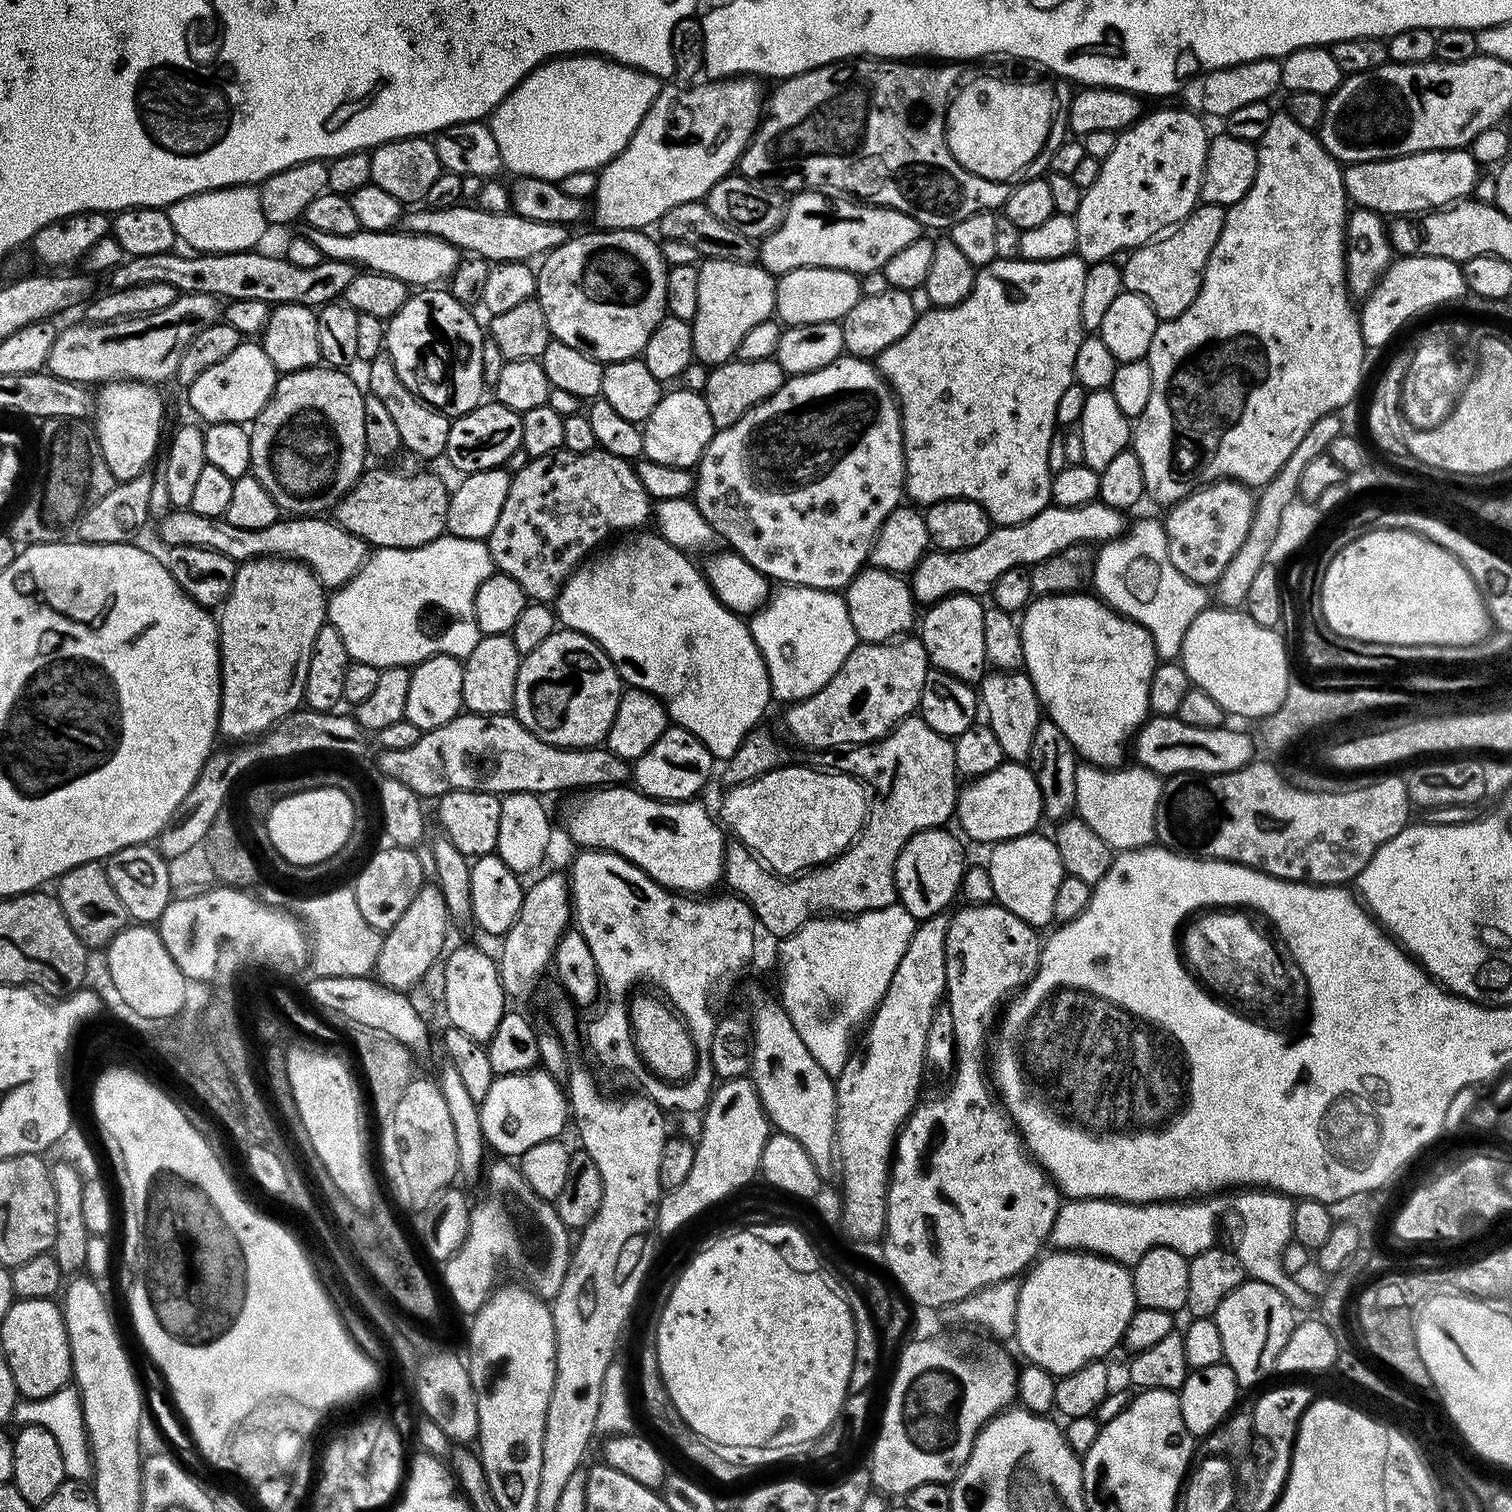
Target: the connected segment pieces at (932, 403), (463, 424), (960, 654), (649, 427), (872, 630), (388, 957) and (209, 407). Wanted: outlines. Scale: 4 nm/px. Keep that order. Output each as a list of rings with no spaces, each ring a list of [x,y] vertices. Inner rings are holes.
[[[1076,254],[1050,262],[997,258],[977,271],[972,293],[962,303],[949,308],[932,308],[929,312],[917,315],[914,326],[910,326],[910,330],[906,330],[906,334],[898,338],[894,346],[886,346],[886,350],[880,352],[878,357],[880,374],[887,380],[889,388],[895,392],[900,406],[900,421],[904,427],[904,486],[907,499],[913,505],[927,506],[950,498],[973,500],[983,506],[989,521],[996,526],[1021,524],[1049,507],[1054,475],[1053,469],[1048,469],[1052,431],[1056,428],[1056,415],[1060,412],[1060,403],[1063,402],[1068,387],[1073,387],[1074,358],[1078,354],[1078,346],[1086,335],[1084,327],[1080,324],[1084,284],[1082,273],[1085,268],[1084,261]]]
[[[481,402],[474,410],[452,420],[444,456],[460,471],[460,474],[481,472],[507,465],[507,460],[515,452],[521,451],[522,424],[521,413],[495,402]]]
[[[971,594],[948,596],[931,605],[919,621],[918,638],[924,644],[933,669],[949,672],[960,680],[976,682],[986,672],[986,642],[982,642],[982,614],[985,605]]]
[[[699,391],[668,392],[660,397],[658,406],[643,421],[644,433],[643,455],[647,459],[674,466],[675,468],[695,469],[700,462],[700,456],[712,440],[714,431],[710,410],[706,410],[706,402]]]
[[[865,566],[843,589],[846,610],[856,631],[857,641],[865,644],[886,644],[903,637],[908,627],[918,620],[918,601],[912,595],[909,581],[903,575],[887,572],[884,568]]]
[[[422,886],[418,890],[414,902],[410,902],[402,918],[398,918],[398,922],[390,931],[383,933],[374,976],[385,988],[394,988],[398,992],[407,993],[408,988],[414,987],[416,983],[419,985],[425,979],[429,968],[441,959],[445,951],[444,939],[448,936],[450,923],[448,907],[444,905],[444,896],[439,887],[428,887]]]
[[[241,342],[222,362],[210,366],[210,370],[202,370],[202,374],[187,385],[188,404],[208,424],[247,425],[268,405],[277,379],[278,373],[270,358],[266,358],[263,343]]]

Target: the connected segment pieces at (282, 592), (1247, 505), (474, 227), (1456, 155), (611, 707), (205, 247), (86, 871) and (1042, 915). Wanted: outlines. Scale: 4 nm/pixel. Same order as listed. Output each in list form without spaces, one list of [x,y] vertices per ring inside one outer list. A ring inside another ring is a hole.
[[[261,558],[259,560],[250,560],[241,563],[236,570],[236,581],[232,587],[232,595],[228,597],[223,605],[222,613],[224,612],[225,620],[218,628],[218,639],[220,641],[220,663],[223,668],[223,675],[220,678],[220,722],[218,732],[221,737],[225,736],[230,742],[244,742],[249,738],[260,738],[264,736],[269,729],[276,727],[281,719],[291,715],[301,707],[304,700],[304,683],[308,677],[308,663],[312,657],[312,643],[318,634],[318,630],[323,628],[326,623],[326,589],[303,564],[285,560],[283,558]],[[252,584],[252,588],[256,592],[261,592],[264,595],[264,601],[261,602],[260,608],[256,604],[252,604],[247,608],[238,596],[242,595]]]
[[[1217,480],[1211,484],[1193,488],[1189,496],[1184,496],[1178,503],[1167,509],[1168,517],[1163,517],[1164,533],[1168,539],[1170,550],[1170,562],[1190,578],[1190,582],[1205,586],[1215,585],[1220,575],[1230,566],[1234,554],[1242,546],[1242,542],[1248,536],[1252,525],[1252,519],[1256,513],[1256,500],[1251,487],[1245,486],[1234,480]]]
[[[461,202],[446,210],[434,210],[427,206],[416,206],[413,212],[405,211],[402,228],[414,236],[433,236],[452,244],[464,254],[481,256],[492,264],[502,262],[535,261],[567,242],[570,232],[563,224],[554,222],[530,222],[511,210],[502,214],[488,213],[486,210]]]
[[[1468,150],[1419,152],[1392,160],[1371,160],[1344,168],[1344,191],[1356,208],[1368,208],[1388,218],[1427,214],[1469,199],[1482,175],[1481,165]]]
[[[557,630],[550,634],[550,638],[546,638],[546,642],[542,642],[542,646],[521,659],[512,706],[520,725],[542,742],[557,744],[560,748],[590,748],[599,745],[607,737],[621,695],[622,681],[612,659],[581,632]]]
[[[237,184],[235,188],[215,188],[209,192],[199,192],[193,196],[182,198],[178,202],[168,205],[170,226],[174,226],[177,241],[189,244],[189,249],[197,253],[202,252],[247,252],[255,249],[256,244],[264,236],[264,231],[270,228],[267,218],[262,214],[260,193],[255,187]]]
[[[93,862],[66,870],[55,881],[54,895],[74,934],[78,934],[80,941],[89,949],[95,950],[99,944],[100,947],[107,946],[123,928],[129,927],[130,917],[126,906],[122,906],[122,898],[114,894],[114,886],[110,886],[110,878],[103,863]]]
[[[1029,834],[1013,840],[1002,840],[989,851],[992,853],[986,861],[990,882],[994,886],[995,903],[1033,926],[1053,923],[1054,894],[1066,875],[1058,858],[1055,839],[1048,837],[1047,840],[1040,835]]]

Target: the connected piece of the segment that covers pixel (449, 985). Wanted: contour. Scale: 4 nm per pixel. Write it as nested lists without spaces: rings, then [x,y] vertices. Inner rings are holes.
[[[468,944],[450,952],[442,960],[444,971],[442,1000],[444,1012],[448,1015],[447,1023],[462,1030],[462,1034],[470,1034],[470,1038],[487,1042],[498,1028],[498,1022],[502,1022],[506,1011],[506,997],[499,978],[497,961],[492,956],[488,957],[482,949],[471,948]]]

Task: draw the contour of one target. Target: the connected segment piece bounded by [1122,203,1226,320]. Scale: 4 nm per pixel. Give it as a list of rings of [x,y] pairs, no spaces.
[[[1201,203],[1184,219],[1183,224],[1173,227],[1171,231],[1157,239],[1149,240],[1147,244],[1142,244],[1139,248],[1131,249],[1126,256],[1128,261],[1123,261],[1122,264],[1124,291],[1138,294],[1151,302],[1160,320],[1178,318],[1178,314],[1186,311],[1194,302],[1197,294],[1200,293],[1200,281],[1204,274],[1204,267],[1208,265],[1208,259],[1222,234],[1225,222],[1225,205]]]

